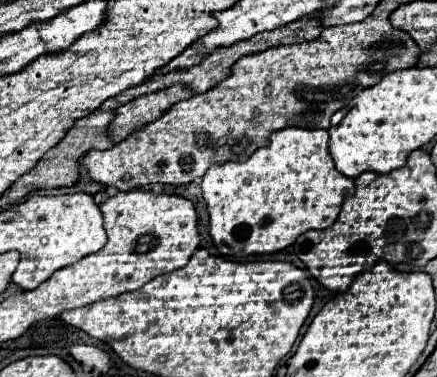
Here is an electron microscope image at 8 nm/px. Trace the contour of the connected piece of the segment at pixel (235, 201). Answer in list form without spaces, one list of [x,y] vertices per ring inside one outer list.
[[[283,128],[273,132],[269,144],[259,148],[247,162],[227,162],[207,170],[201,182],[203,198],[211,216],[211,240],[221,256],[247,258],[253,254],[273,254],[291,246],[307,230],[323,230],[331,226],[347,196],[353,194],[353,180],[337,172],[327,152],[327,130]]]

